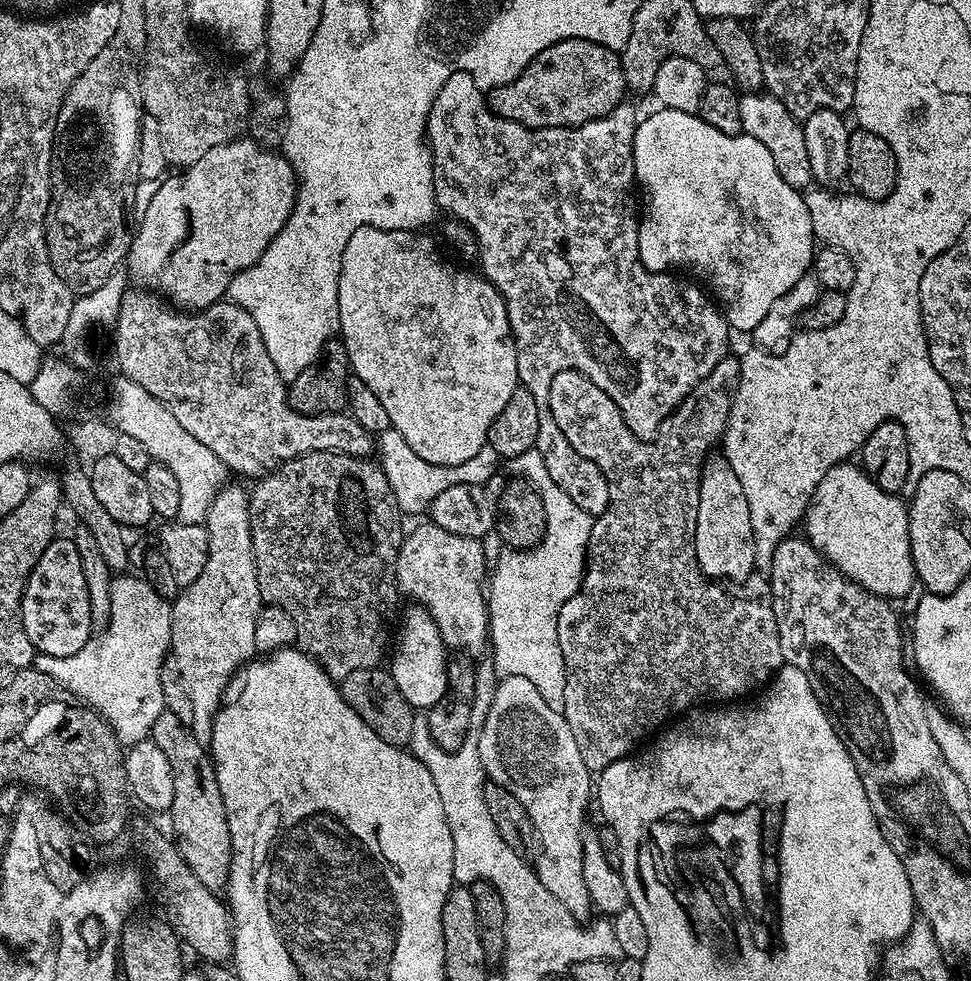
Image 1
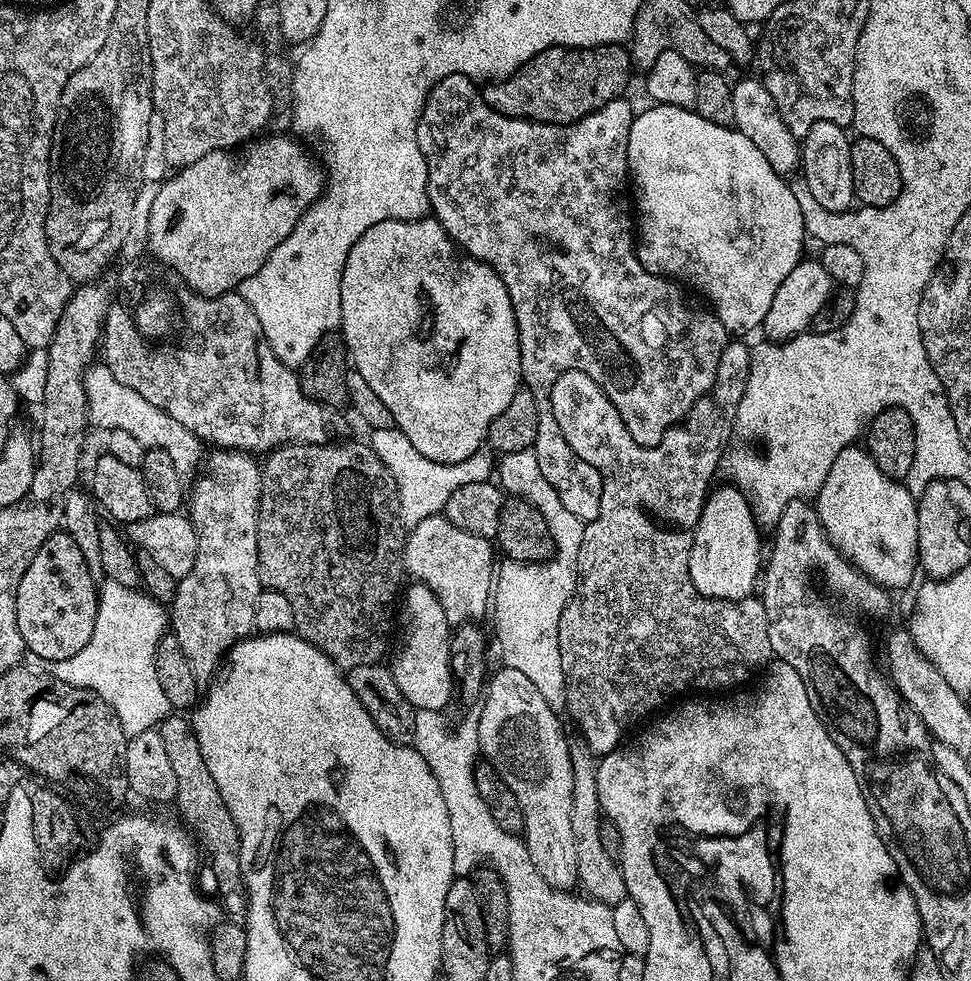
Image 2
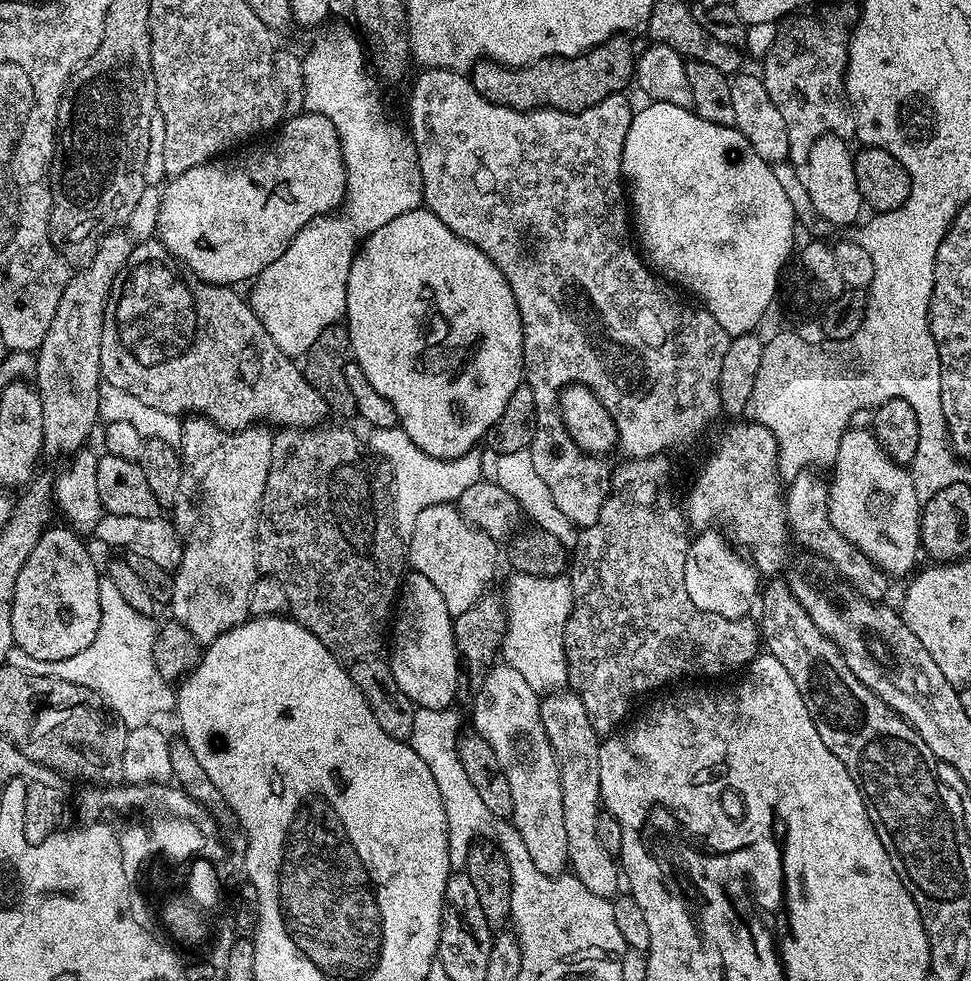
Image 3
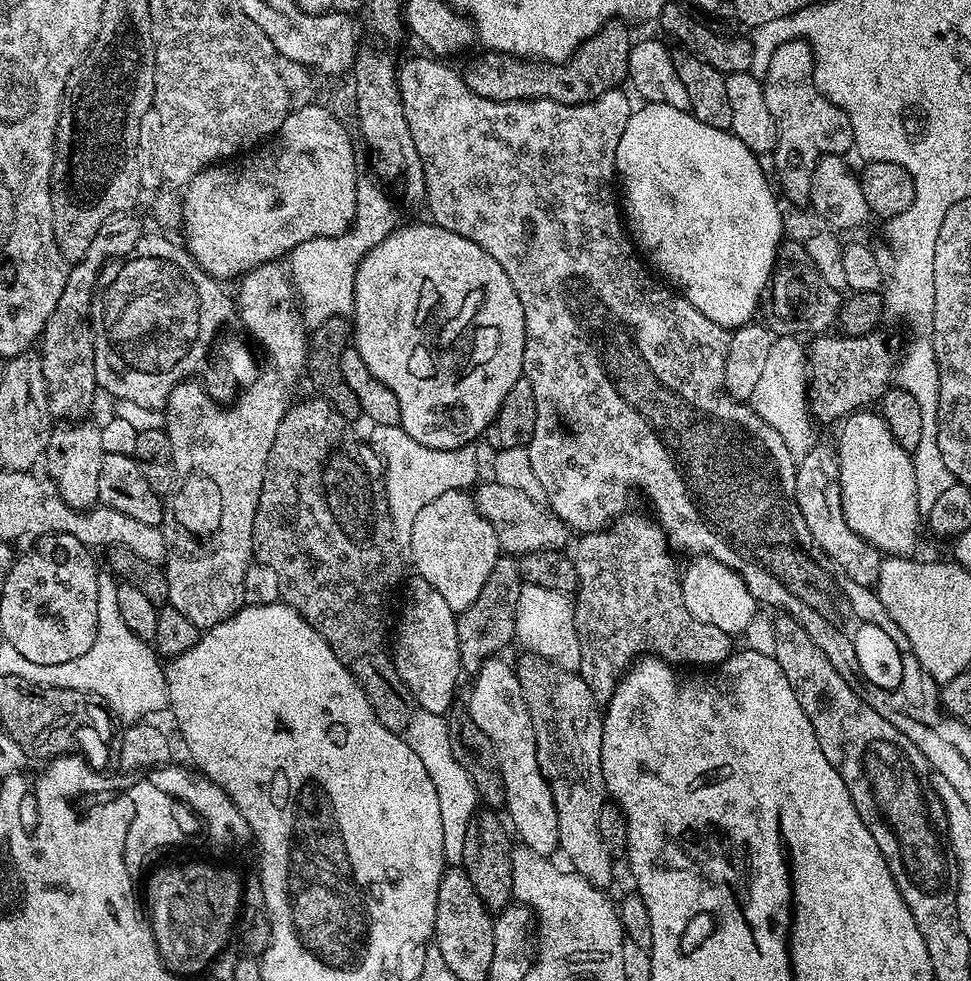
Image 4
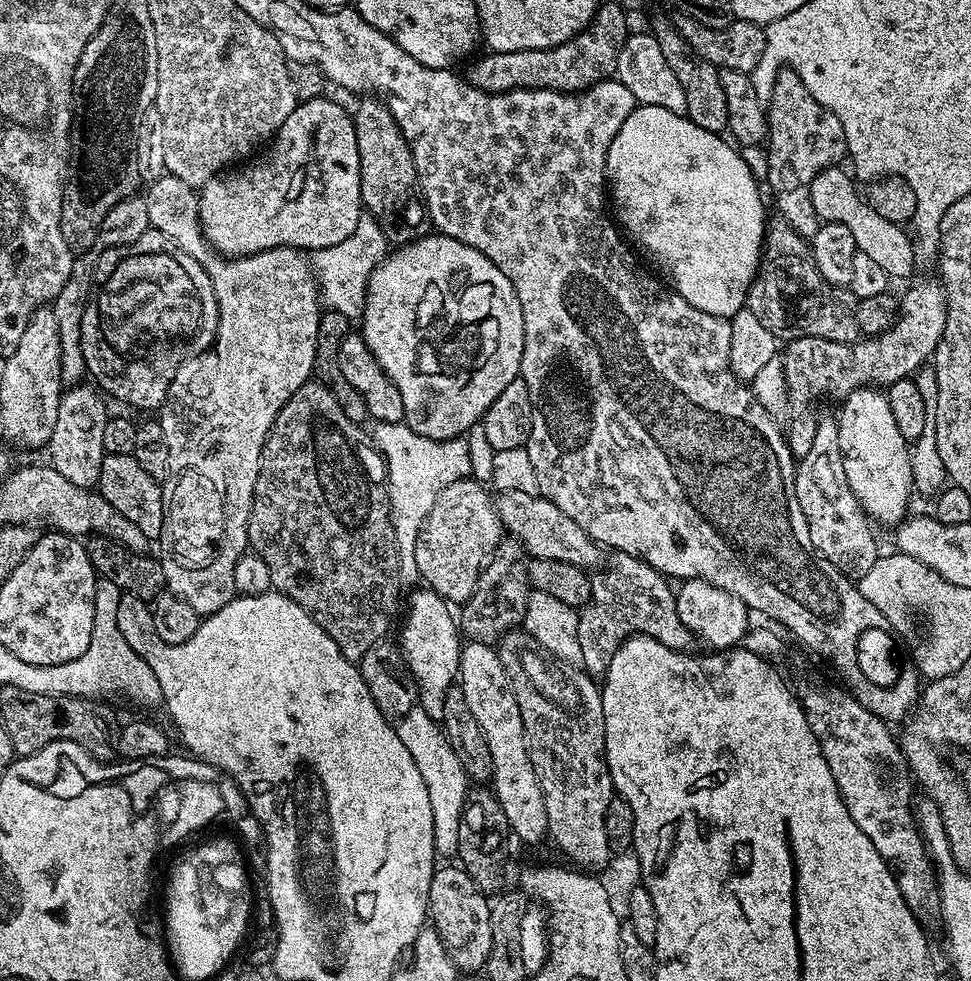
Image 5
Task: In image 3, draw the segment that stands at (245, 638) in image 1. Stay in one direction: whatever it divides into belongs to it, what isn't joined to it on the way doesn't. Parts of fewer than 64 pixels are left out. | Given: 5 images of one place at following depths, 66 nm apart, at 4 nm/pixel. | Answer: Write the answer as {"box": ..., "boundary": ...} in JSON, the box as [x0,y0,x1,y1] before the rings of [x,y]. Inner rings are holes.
{"box":[170,414,273,646],"boundary":[[[192,414],[183,421],[180,430],[180,443],[178,445],[182,478],[178,482],[178,498],[170,508],[170,512],[172,512],[170,513],[170,519],[176,526],[176,532],[180,535],[180,542],[184,546],[184,553],[180,559],[179,568],[175,569],[172,576],[172,602],[170,611],[172,611],[171,619],[177,624],[186,626],[186,630],[190,630],[190,634],[194,634],[194,638],[202,646],[211,644],[213,640],[218,639],[222,634],[226,634],[234,626],[238,626],[249,619],[250,590],[254,590],[254,582],[258,579],[256,520],[260,517],[260,503],[264,497],[266,478],[268,477],[270,462],[272,461],[272,438],[273,433],[264,426],[249,426],[240,428],[236,432],[227,432],[225,428],[218,427],[212,420],[207,420],[205,416]]]}

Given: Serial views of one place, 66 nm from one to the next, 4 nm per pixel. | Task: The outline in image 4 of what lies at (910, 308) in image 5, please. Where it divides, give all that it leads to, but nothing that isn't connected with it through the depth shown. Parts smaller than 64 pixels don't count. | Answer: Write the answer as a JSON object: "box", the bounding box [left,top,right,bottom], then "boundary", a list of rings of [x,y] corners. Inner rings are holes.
{"box":[806,330,898,423],"boundary":[[[875,330],[856,337],[820,334],[813,339],[815,341],[812,344],[809,343],[806,354],[809,411],[817,423],[841,421],[865,406],[875,405],[888,391],[894,380],[898,356],[892,353],[887,338],[881,332]]]}

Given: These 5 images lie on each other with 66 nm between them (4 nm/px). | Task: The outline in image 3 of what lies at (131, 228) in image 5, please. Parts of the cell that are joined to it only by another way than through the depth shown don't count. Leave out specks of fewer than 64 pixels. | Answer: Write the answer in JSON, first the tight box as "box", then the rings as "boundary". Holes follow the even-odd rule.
{"box":[34,231,134,456],"boundary":[[[127,231],[107,232],[96,248],[94,258],[85,264],[69,279],[62,298],[58,301],[58,310],[54,310],[54,322],[42,338],[42,346],[35,353],[36,373],[34,387],[42,398],[42,434],[44,435],[44,452],[47,455],[60,456],[63,452],[75,454],[85,447],[88,435],[96,428],[100,414],[100,359],[102,358],[102,326],[104,309],[108,307],[108,297],[112,294],[112,283],[116,275],[132,260],[134,240],[127,236]]]}

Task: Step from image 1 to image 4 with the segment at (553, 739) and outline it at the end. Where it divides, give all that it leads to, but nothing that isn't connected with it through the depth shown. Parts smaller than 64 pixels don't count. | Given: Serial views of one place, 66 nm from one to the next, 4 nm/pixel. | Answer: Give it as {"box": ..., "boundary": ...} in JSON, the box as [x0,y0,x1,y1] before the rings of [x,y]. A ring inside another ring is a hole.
{"box":[466,658,560,857],"boundary":[[[493,658],[484,661],[474,674],[472,693],[466,709],[473,716],[479,729],[490,738],[500,763],[502,782],[505,784],[505,805],[511,827],[520,835],[519,843],[534,850],[539,856],[551,857],[560,847],[558,838],[558,812],[554,806],[548,780],[538,766],[536,739],[532,719],[522,694],[522,686],[511,663]]]}

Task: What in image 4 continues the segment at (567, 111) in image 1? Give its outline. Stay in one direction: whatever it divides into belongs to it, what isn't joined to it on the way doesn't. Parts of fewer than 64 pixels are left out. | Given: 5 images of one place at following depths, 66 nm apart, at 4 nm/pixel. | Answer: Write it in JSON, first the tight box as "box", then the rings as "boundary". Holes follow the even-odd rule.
{"box":[462,18,634,104],"boundary":[[[617,18],[606,22],[574,55],[559,62],[554,60],[537,60],[523,56],[511,56],[505,52],[480,50],[477,56],[469,55],[462,67],[462,75],[466,86],[478,94],[478,98],[490,98],[494,102],[514,102],[515,100],[553,100],[563,104],[585,104],[597,100],[602,94],[615,92],[621,87],[620,83],[628,80],[628,59],[634,43],[634,36],[628,33],[629,25]]]}

